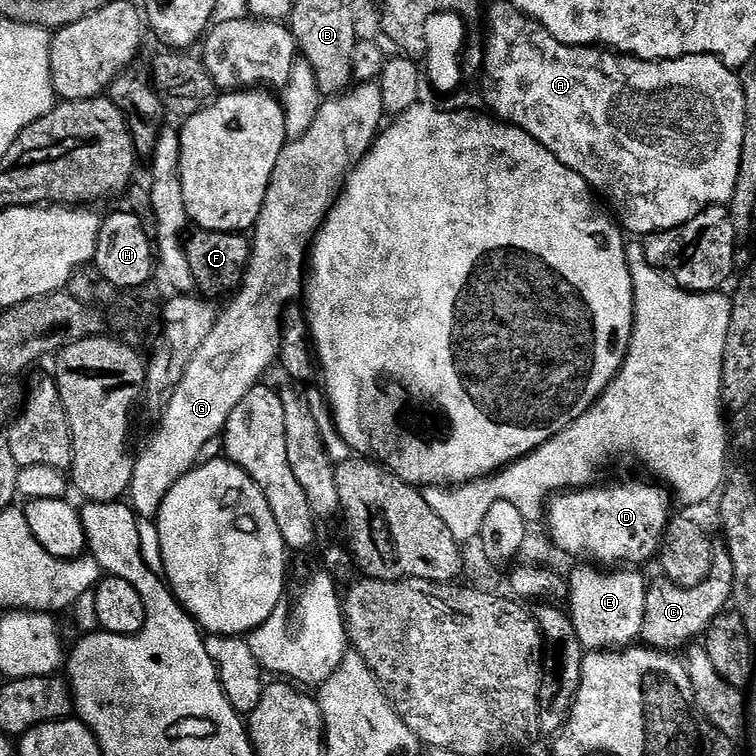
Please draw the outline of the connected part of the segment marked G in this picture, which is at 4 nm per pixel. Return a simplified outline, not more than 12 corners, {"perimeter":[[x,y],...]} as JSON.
{"perimeter":[[379,83],[289,139],[217,315],[135,457],[155,517],[277,363],[310,245],[385,123]]}

